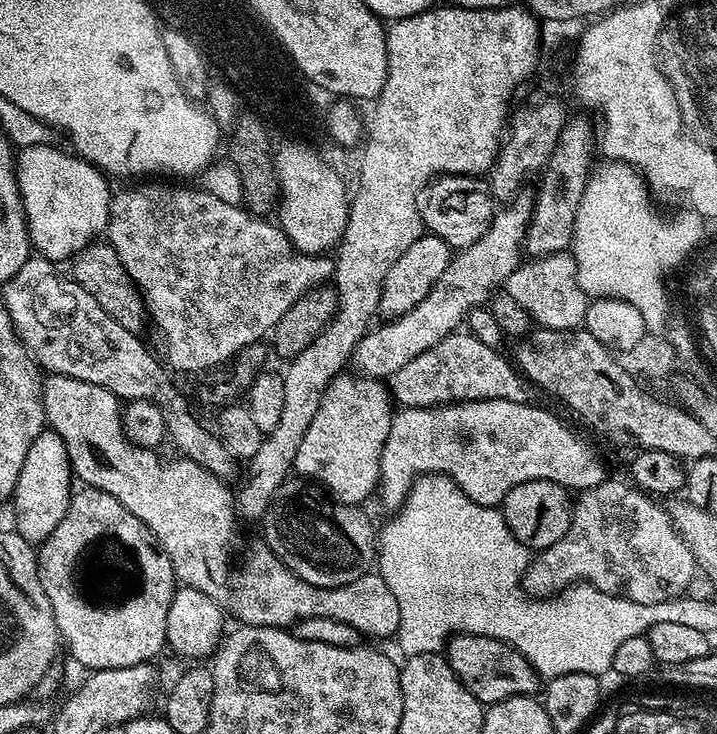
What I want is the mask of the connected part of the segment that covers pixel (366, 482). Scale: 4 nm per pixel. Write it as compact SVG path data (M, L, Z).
M347 375L335 376L328 383L314 422L302 434L294 468L301 477L325 484L339 503L360 506L363 500L373 499L380 482L382 450L390 434L394 400L383 379Z

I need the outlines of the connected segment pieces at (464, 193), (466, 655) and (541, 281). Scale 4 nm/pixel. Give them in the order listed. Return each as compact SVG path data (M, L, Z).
M445 174L437 177L426 190L421 207L425 229L440 237L454 250L467 248L486 233L496 214L496 202L488 191L487 183L475 176Z
M456 634L447 641L446 659L454 674L478 698L481 704L497 704L515 696L536 696L542 688L542 678L533 664L516 648L489 636Z
M568 252L537 257L517 267L507 279L504 290L530 314L541 327L550 329L577 329L585 323L590 298L577 280L576 259Z

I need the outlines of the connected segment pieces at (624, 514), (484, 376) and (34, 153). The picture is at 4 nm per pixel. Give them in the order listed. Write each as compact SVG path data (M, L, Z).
M612 478L604 479L593 488L583 489L579 496L572 509L572 521L566 534L558 542L554 542L554 546L543 549L537 555L540 556L537 560L535 557L529 563L523 579L529 593L548 598L563 592L569 584L583 582L593 584L595 588L609 592L611 596L621 596L639 604L657 604L663 600L683 597L689 591L690 585L698 576L695 556L675 528L666 508L664 512L660 505L663 503L657 502L631 483L623 484Z
M447 335L432 349L419 354L390 378L390 392L397 405L435 408L462 400L509 400L527 404L533 399L529 381L500 352L476 336Z
M51 143L19 149L16 185L20 187L33 249L47 260L61 262L81 252L107 229L114 192L108 189L109 177L89 160L56 147Z

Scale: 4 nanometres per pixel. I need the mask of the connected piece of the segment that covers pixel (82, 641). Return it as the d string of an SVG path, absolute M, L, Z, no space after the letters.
M87 486L81 487L81 492L78 491L71 497L69 502L69 508L66 510L65 517L62 518L58 526L55 527L54 532L50 534L48 538L44 541L43 544L39 545L38 551L36 553L36 569L38 570L38 578L42 582L42 590L46 590L46 598L50 598L50 606L52 607L52 613L56 619L56 631L58 633L59 639L62 641L63 647L64 644L68 647L68 652L81 664L82 667L88 668L87 670L95 670L98 668L125 668L126 666L134 666L135 664L146 664L152 661L155 661L157 658L156 655L160 651L165 651L166 648L166 614L170 614L170 602L172 601L172 596L175 594L178 587L178 581L174 570L172 569L172 563L170 558L164 551L161 549L160 545L157 544L155 536L148 527L143 524L138 518L134 518L134 514L130 514L130 510L126 510L126 506L122 506L122 502L118 502L118 498L114 498L110 494L106 494L102 490L97 488L90 488Z

